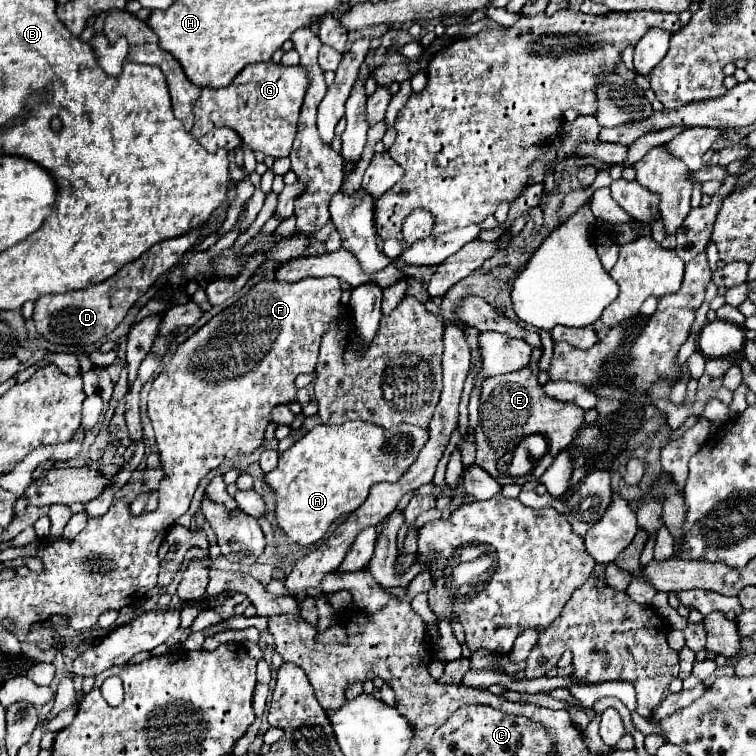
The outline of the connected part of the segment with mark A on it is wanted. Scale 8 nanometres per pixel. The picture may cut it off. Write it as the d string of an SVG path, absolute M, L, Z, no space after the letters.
M350 421L344 425L318 425L312 431L308 431L298 443L294 443L290 449L280 453L278 467L270 473L264 473L264 485L268 485L276 495L276 523L278 527L296 543L300 545L314 545L318 543L326 531L330 529L332 521L352 513L358 509L368 489L380 481L394 483L402 477L404 471L414 463L420 449L424 447L428 439L428 429L414 427L414 425L398 425L392 429L382 429L374 423L366 421Z

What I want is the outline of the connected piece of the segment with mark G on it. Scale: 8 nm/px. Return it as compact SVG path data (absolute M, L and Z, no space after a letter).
M256 63L244 67L228 87L218 91L202 91L200 101L194 107L192 135L196 139L210 133L214 127L234 129L252 151L262 151L272 157L288 157L296 127L298 111L302 107L310 77L306 67L284 67L280 63Z

